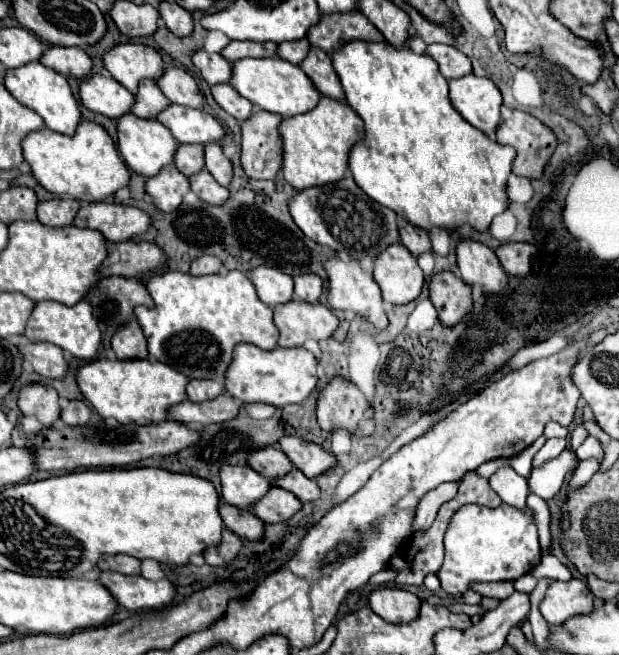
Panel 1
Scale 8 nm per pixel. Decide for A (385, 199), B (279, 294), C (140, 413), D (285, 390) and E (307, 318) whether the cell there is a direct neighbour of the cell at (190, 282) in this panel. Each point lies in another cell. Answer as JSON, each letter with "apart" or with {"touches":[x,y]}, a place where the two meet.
{"A":"apart","B":{"touches":[256,293]},"C":{"touches":[169,366]},"D":{"touches":[247,343]},"E":{"touches":[275,326]}}

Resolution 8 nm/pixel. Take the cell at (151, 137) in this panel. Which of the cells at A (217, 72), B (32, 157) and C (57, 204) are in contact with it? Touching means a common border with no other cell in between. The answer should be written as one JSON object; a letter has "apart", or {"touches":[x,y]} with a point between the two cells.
{"A":"apart","B":{"touches":[122,158]},"C":"apart"}

